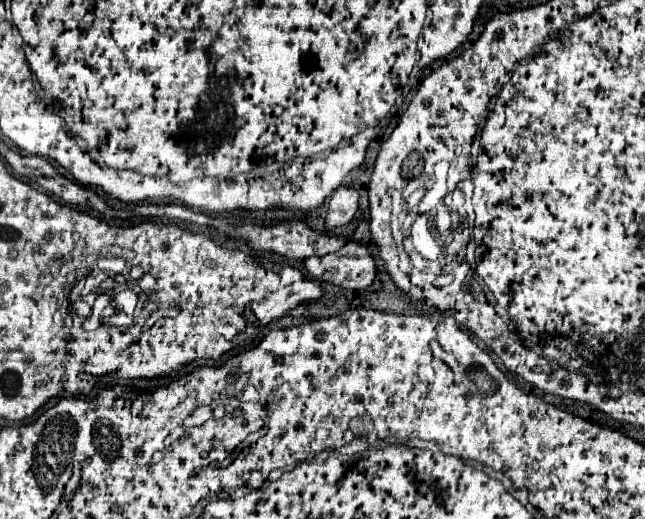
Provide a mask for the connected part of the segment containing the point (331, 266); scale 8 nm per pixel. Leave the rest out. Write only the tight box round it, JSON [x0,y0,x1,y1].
[303,241,375,291]

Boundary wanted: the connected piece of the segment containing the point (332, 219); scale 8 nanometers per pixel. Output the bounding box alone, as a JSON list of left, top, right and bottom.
[325,185,359,233]

